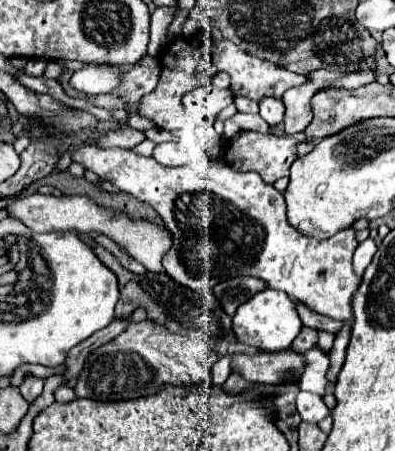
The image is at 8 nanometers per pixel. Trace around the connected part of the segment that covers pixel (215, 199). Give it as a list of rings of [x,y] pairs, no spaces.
[[[82,146],[72,154],[72,160],[80,162],[84,168],[98,174],[102,180],[110,180],[118,190],[128,192],[134,198],[150,204],[160,214],[164,226],[174,236],[174,244],[164,260],[164,270],[178,284],[190,286],[198,292],[206,292],[226,278],[254,276],[264,280],[270,288],[286,292],[292,300],[304,302],[318,314],[324,314],[334,320],[352,318],[350,298],[354,296],[360,284],[352,270],[352,254],[358,246],[354,230],[346,228],[326,240],[314,240],[310,236],[300,234],[286,222],[286,204],[282,192],[276,190],[272,184],[266,184],[260,178],[260,174],[238,172],[224,162],[204,162],[180,168],[166,168],[158,166],[154,158],[138,156],[132,150],[100,150],[96,146]]]

